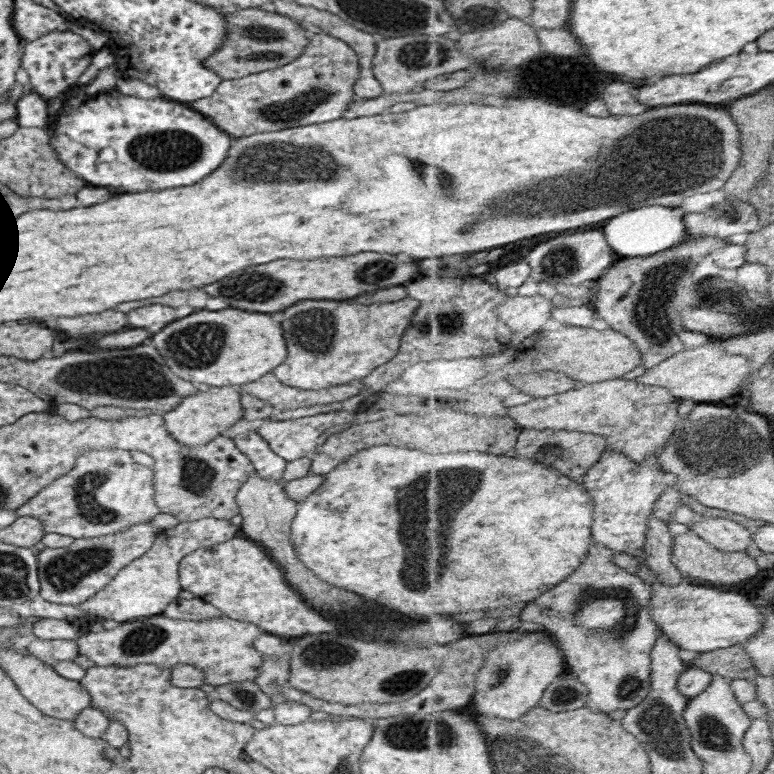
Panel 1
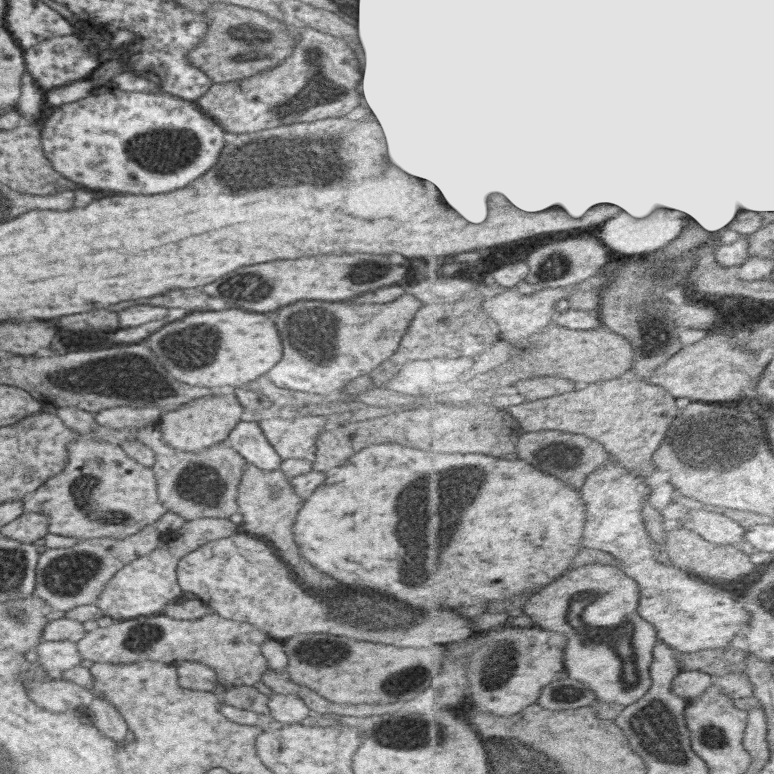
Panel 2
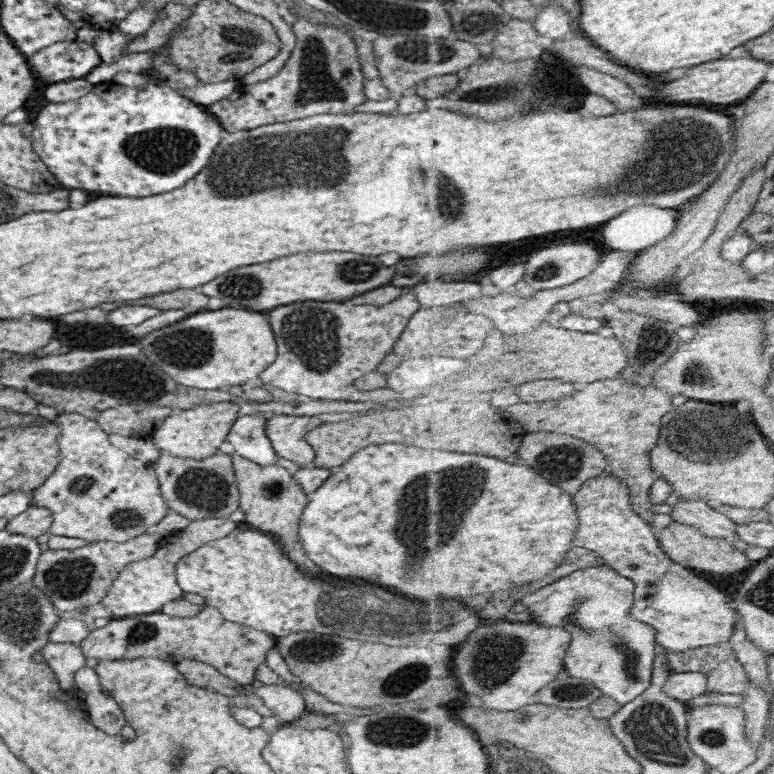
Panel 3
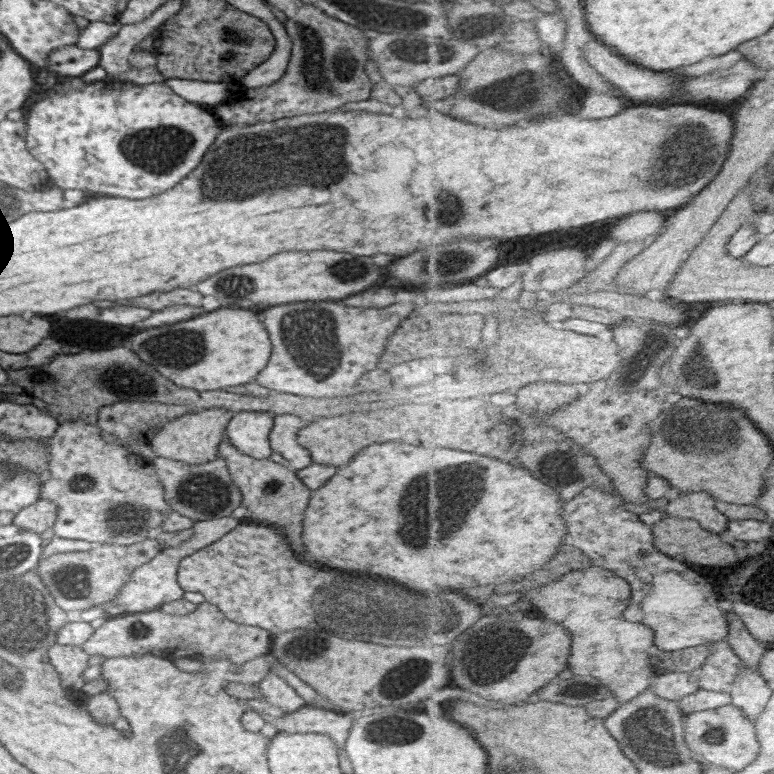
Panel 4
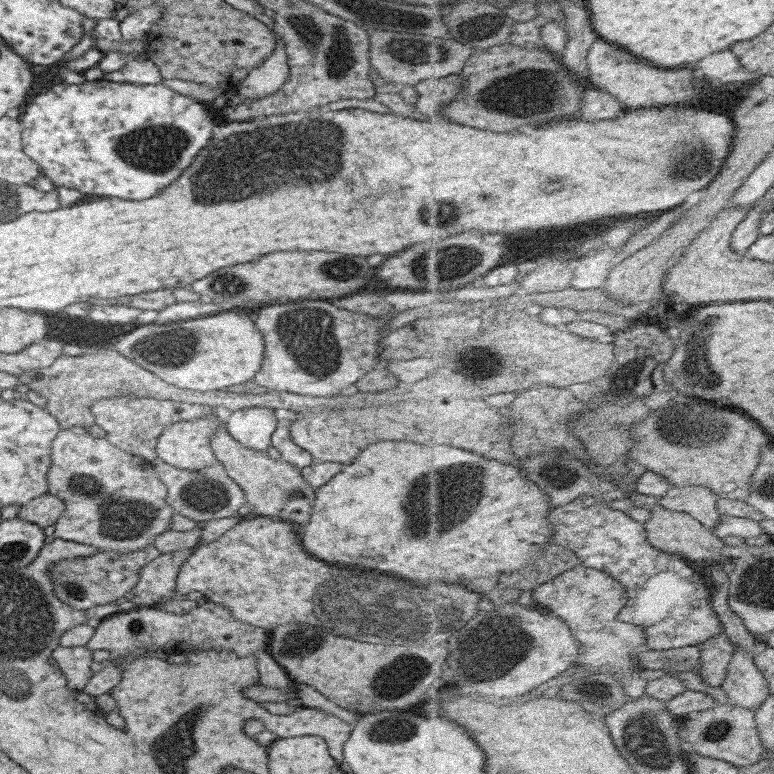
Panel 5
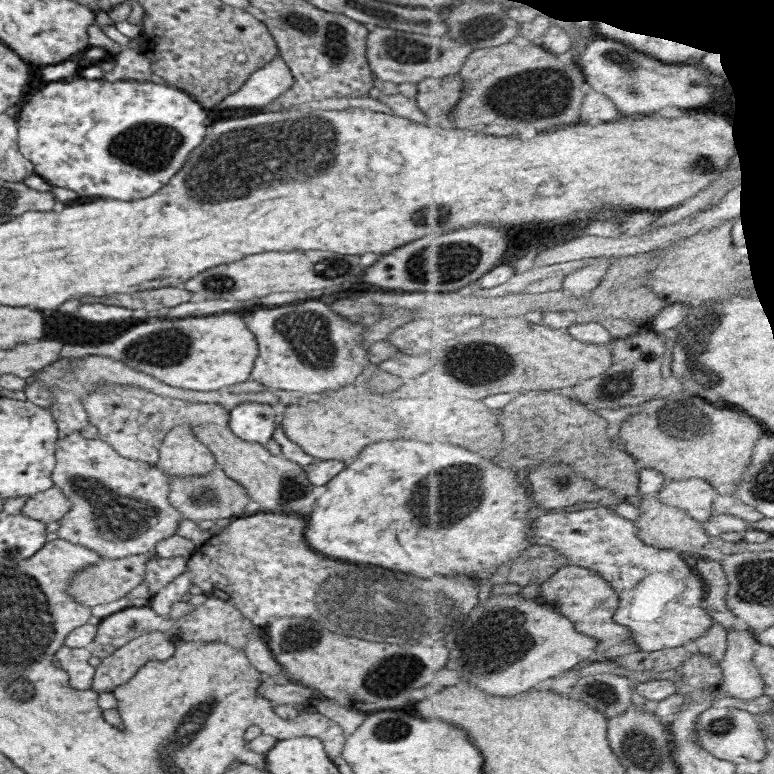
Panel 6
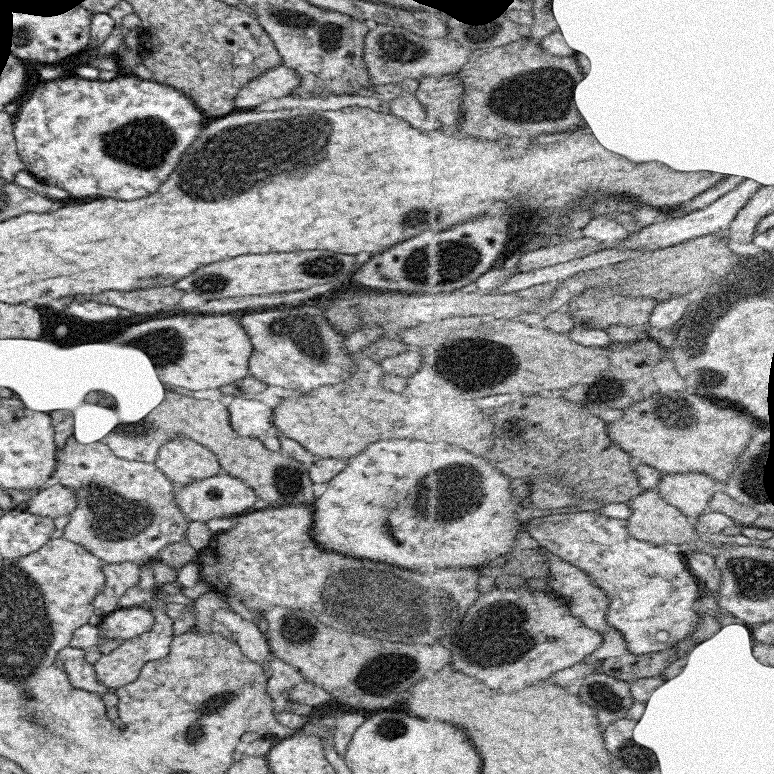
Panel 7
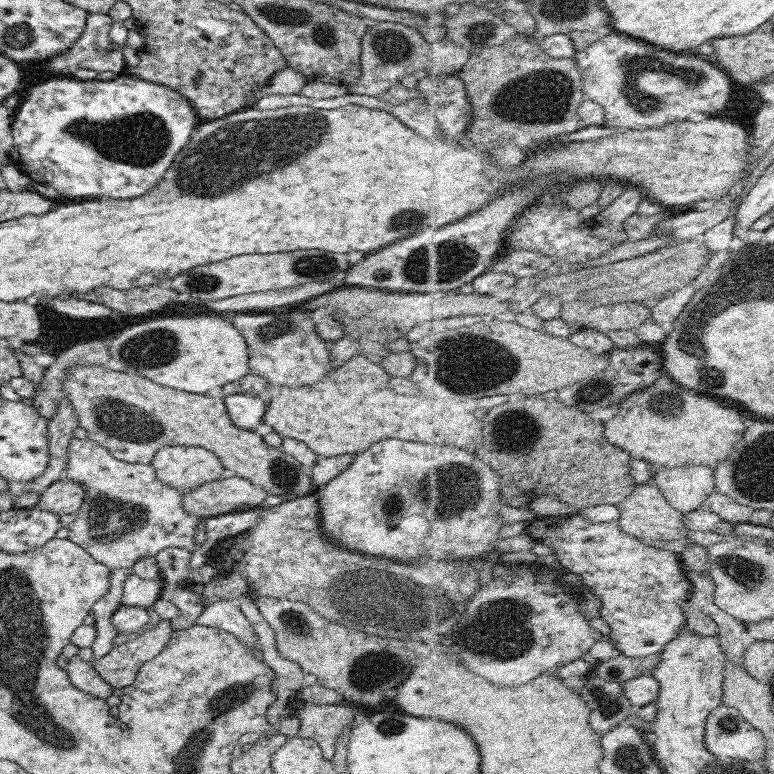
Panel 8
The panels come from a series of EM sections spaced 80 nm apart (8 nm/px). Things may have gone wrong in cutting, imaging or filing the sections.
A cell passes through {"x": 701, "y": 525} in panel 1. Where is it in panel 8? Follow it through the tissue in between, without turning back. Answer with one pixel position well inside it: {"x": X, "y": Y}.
{"x": 687, "y": 488}

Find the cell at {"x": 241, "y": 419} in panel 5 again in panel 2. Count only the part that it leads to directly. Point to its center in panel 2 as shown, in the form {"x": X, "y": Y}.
{"x": 246, "y": 439}

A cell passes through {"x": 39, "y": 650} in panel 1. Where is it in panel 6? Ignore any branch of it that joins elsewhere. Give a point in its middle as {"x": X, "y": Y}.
{"x": 75, "y": 661}

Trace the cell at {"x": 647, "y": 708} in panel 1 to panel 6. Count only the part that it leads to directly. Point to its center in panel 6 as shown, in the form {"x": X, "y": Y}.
{"x": 645, "y": 745}

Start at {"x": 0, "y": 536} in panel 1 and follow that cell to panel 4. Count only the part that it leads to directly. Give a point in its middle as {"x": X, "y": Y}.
{"x": 39, "y": 516}

